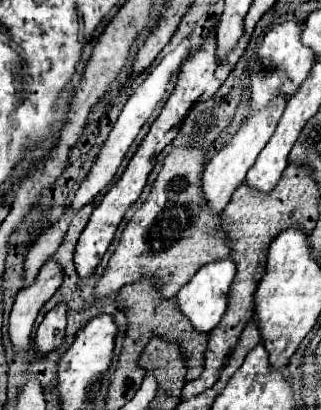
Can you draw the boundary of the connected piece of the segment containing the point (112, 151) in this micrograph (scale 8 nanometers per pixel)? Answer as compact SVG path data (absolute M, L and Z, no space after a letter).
M187 36L171 54L167 54L167 56L151 70L151 74L145 78L145 82L131 94L131 98L127 100L123 112L119 114L119 118L117 118L117 122L115 122L115 126L113 126L109 138L105 140L105 144L103 144L103 148L101 148L101 154L99 154L97 162L93 164L91 172L89 172L87 178L83 180L81 188L77 190L77 194L75 194L75 198L73 198L73 204L71 204L71 212L75 212L75 210L79 210L81 206L89 204L89 202L91 202L91 200L113 180L117 168L121 166L123 156L127 154L127 150L129 150L129 146L133 144L133 140L137 138L141 126L149 120L149 116L153 114L153 110L155 110L157 104L161 102L161 98L163 98L165 90L167 90L167 82L171 80L173 74L179 74L179 66L187 60L189 54L191 54L191 36Z

